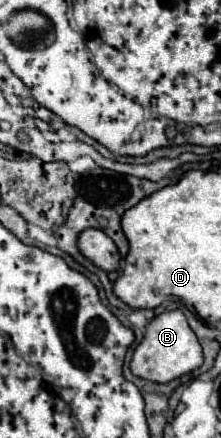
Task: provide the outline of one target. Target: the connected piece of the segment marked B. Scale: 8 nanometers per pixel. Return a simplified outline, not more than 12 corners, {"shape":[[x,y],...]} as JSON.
{"shape":[[181,310],[153,318],[131,372],[171,382],[203,364]]}

